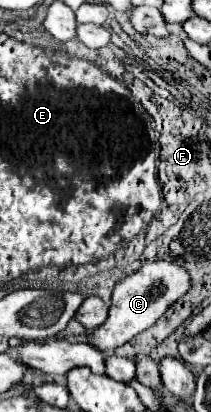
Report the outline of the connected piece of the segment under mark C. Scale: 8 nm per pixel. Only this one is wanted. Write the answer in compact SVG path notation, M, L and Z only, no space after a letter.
M170 261L144 263L138 271L126 275L124 279L120 279L120 283L116 283L112 291L110 315L102 327L86 333L88 343L96 345L98 351L102 351L104 355L110 355L116 347L128 343L132 337L152 327L168 311L168 307L174 305L174 301L182 299L182 295L188 293L188 289L190 273L184 267L178 267Z

